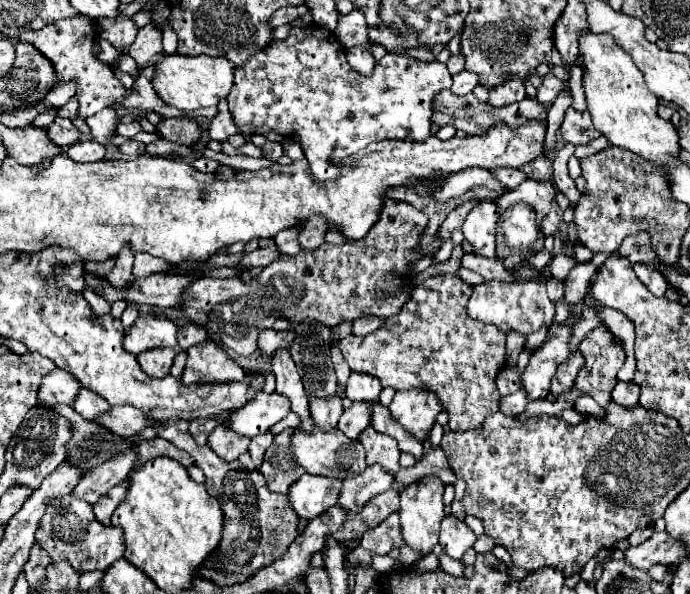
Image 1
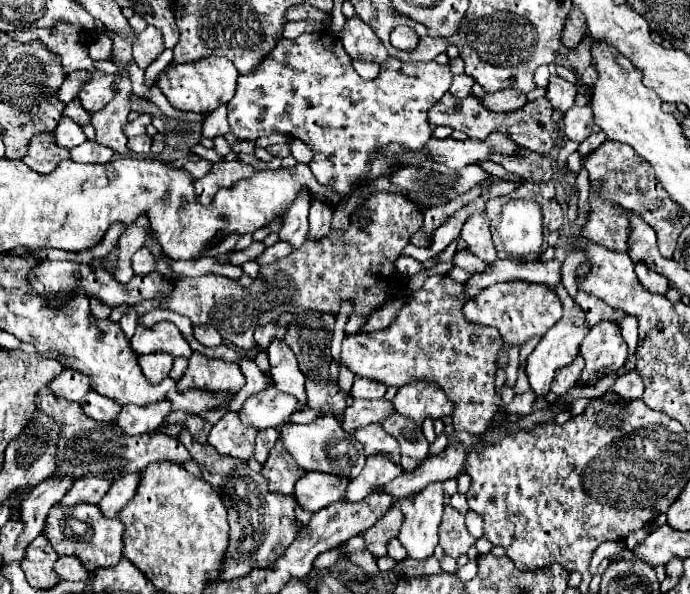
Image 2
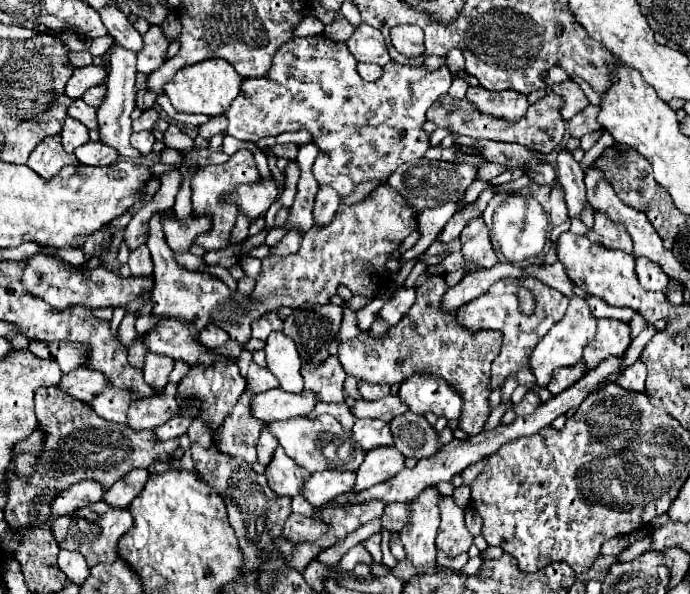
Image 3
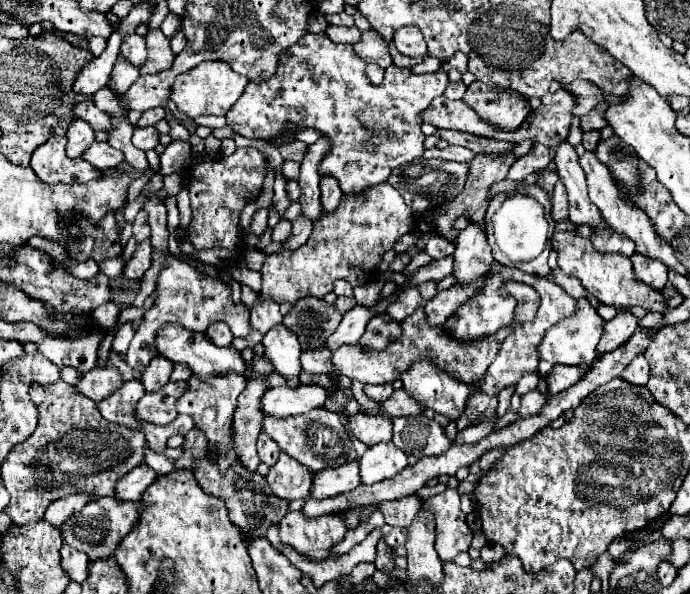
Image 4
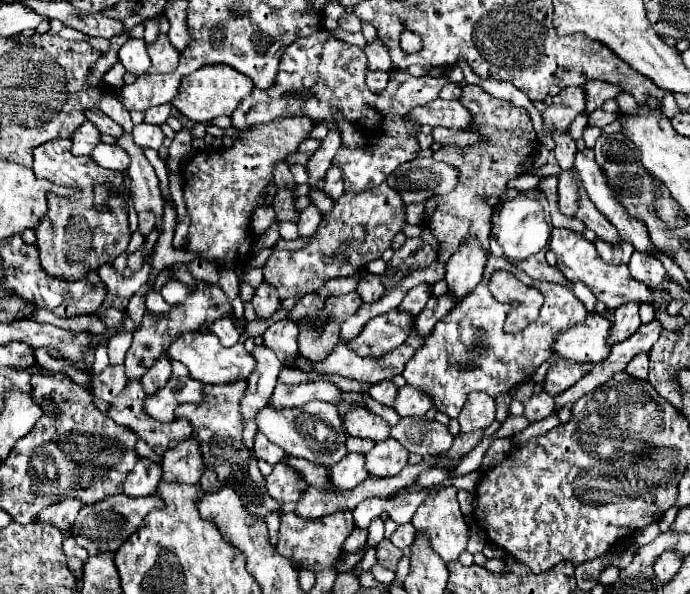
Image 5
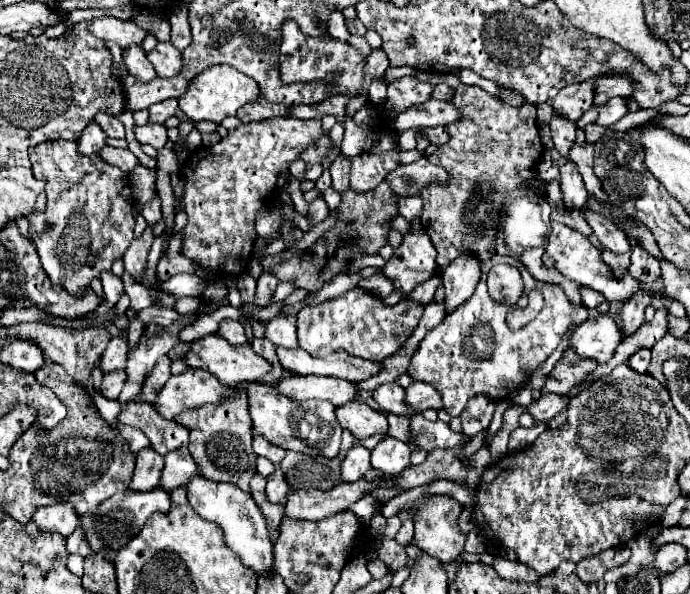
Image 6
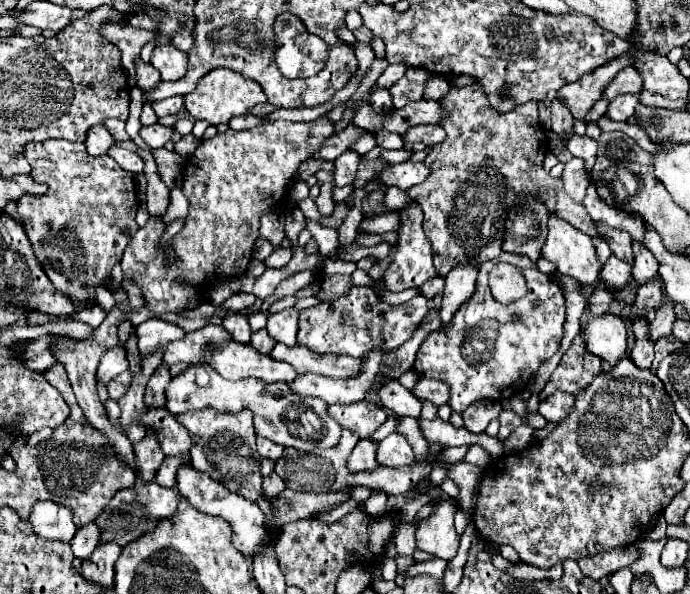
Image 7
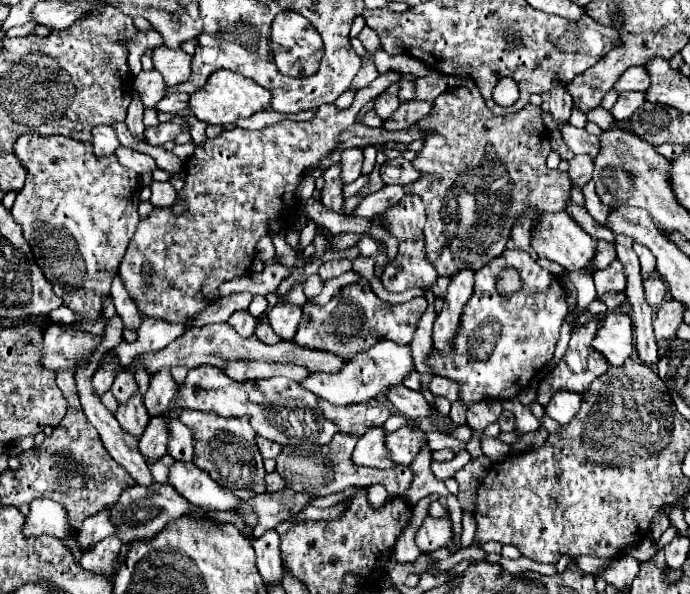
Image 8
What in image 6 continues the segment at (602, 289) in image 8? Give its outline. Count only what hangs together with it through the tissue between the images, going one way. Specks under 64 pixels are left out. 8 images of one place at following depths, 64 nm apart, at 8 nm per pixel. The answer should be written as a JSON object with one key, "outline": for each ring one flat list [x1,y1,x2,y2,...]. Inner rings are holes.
{"outline":[[602,248,602,258,604,262,616,272,616,276,622,276,626,270,628,270,628,264,630,264,630,252,626,254,616,254,608,248]]}

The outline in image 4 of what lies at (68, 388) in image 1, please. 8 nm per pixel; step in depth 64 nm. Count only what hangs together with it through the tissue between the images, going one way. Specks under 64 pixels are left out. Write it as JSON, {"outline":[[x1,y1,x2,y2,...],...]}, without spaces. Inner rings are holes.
{"outline":[[92,368,90,372,82,372,80,382,76,384,76,390,82,396,88,396,94,402,104,400,110,396,116,388,120,388,120,374,116,368]]}

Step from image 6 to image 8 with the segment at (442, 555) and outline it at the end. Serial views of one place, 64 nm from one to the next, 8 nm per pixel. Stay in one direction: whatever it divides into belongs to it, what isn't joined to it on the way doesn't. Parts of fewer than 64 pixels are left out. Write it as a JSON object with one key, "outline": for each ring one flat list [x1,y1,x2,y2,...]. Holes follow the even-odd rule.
{"outline":[[426,516,422,526,416,532,416,546,421,552,430,553,448,547,452,553,455,553,459,546,454,544,453,538,450,516,442,516,442,518]]}

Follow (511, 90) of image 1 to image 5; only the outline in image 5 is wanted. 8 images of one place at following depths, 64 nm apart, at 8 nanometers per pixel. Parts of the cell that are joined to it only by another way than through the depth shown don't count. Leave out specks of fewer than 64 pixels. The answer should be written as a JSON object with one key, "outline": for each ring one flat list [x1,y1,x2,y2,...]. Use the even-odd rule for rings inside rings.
{"outline":[[466,84,462,88,460,102,472,112,472,118,476,120,472,124,472,130,482,134,488,142,474,144,468,148,444,146,442,150,434,152,436,160,448,162,460,170,460,182,454,188,454,192,448,194,444,200,428,200,426,212,424,212,424,226,430,228,430,232,440,240,442,252,438,254,438,260,442,264,446,264,448,258,460,246,460,242,470,236,474,236,480,242,480,246,486,252,490,252,490,246,488,246,490,228,492,228,490,220,492,220,498,196,500,192,506,190,506,184,518,176,520,162,532,156,538,148,532,120,524,108,518,108,508,100,490,96,478,84]]}

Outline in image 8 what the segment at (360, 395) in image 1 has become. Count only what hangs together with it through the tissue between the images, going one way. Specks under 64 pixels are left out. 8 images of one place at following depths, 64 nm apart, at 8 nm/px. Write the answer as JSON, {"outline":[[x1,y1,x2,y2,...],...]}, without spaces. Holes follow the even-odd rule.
{"outline":[[396,384,396,388,386,392,386,398,392,402,392,406,404,414,410,420,422,420,422,418,430,418,436,416,434,410,430,410,428,402,424,400,424,396,420,392,408,390,404,384]]}

